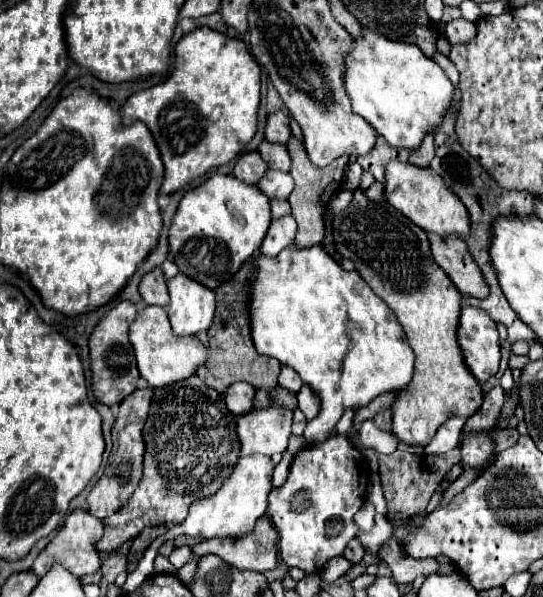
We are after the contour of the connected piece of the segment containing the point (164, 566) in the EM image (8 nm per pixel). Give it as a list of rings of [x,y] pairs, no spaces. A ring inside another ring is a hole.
[[[158,554],[154,561],[154,573],[163,572],[176,574],[177,569],[170,563],[167,557]]]

